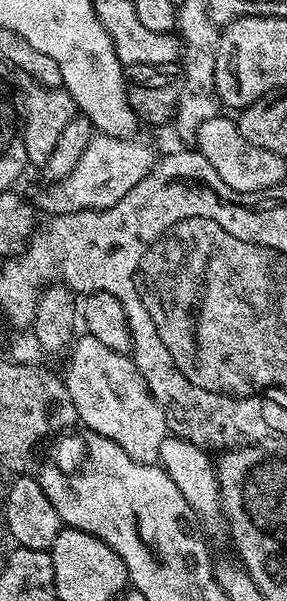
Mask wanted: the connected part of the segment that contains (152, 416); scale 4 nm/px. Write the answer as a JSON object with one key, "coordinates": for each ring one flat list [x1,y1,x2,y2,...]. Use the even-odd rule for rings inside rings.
{"coordinates":[[87,333,81,334,73,342,70,348,72,364,68,367,68,387,66,383,66,399,76,410,76,415,89,428,91,434,101,435,110,441,114,441,126,454,139,463,160,463,160,450,162,441,169,438,168,419,164,416,164,410,156,404,154,397,148,391,146,381,136,368,136,362,125,352,109,349,102,345,98,337]]}

